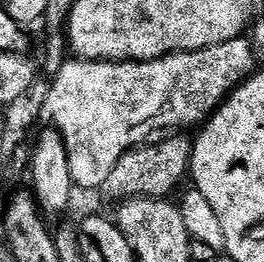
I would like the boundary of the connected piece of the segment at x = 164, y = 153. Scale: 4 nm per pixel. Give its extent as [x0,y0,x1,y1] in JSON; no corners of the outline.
[102,134,193,202]

